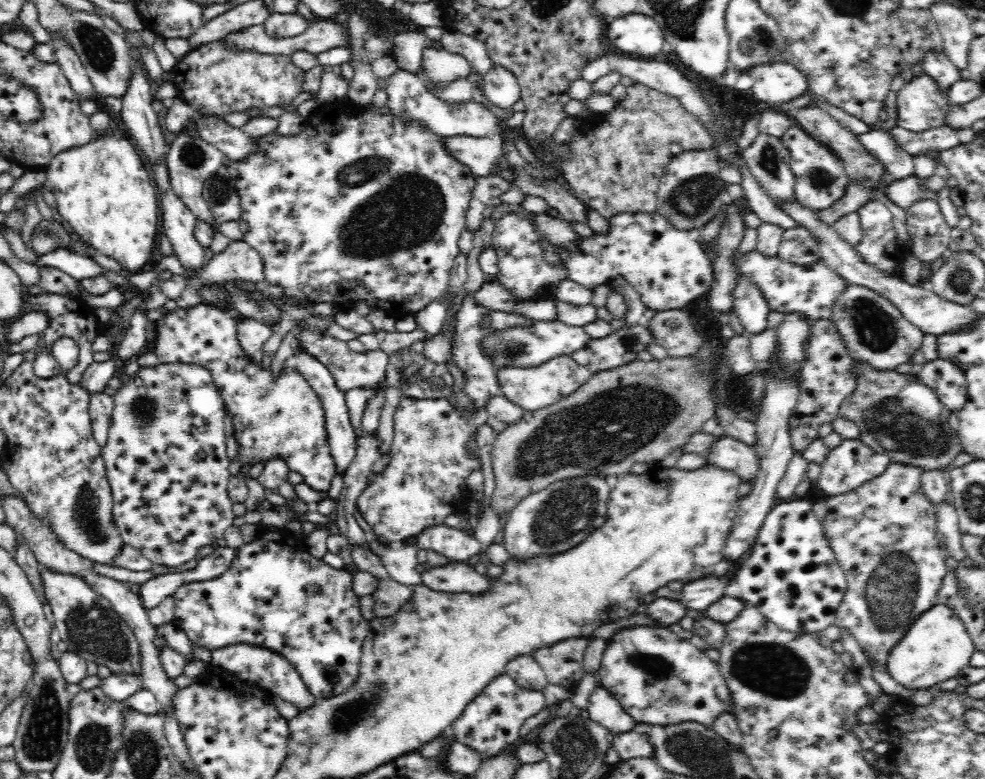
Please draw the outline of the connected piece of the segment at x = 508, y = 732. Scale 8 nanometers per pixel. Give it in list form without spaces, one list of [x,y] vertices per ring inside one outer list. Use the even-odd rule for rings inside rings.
[[[501,674],[466,704],[464,712],[451,724],[452,735],[456,742],[474,748],[483,759],[488,759],[519,740],[524,720],[538,714],[545,706],[546,699],[542,691],[522,688],[513,678]]]

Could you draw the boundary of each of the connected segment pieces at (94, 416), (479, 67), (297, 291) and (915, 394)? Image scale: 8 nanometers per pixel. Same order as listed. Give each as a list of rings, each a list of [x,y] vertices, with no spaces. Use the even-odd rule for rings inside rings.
[[[94,392],[90,396],[89,416],[92,427],[92,436],[96,443],[103,447],[108,439],[110,419],[114,410],[114,397],[107,392]]]
[[[445,27],[440,41],[444,50],[462,55],[468,60],[470,67],[482,76],[493,66],[486,45],[479,43],[473,36]]]
[[[344,98],[318,105],[314,112],[305,119],[302,131],[296,134],[296,136],[278,136],[275,132],[272,132],[272,134],[267,134],[266,136],[255,137],[258,142],[256,152],[254,152],[254,154],[248,154],[244,160],[231,162],[226,169],[228,171],[228,176],[230,176],[234,181],[235,190],[237,191],[240,199],[242,213],[238,218],[238,222],[240,223],[240,228],[243,232],[243,240],[262,255],[262,261],[264,264],[263,274],[265,277],[263,281],[265,284],[282,287],[285,290],[283,295],[284,299],[295,298],[305,301],[307,304],[314,305],[320,303],[331,303],[335,306],[339,306],[341,310],[352,310],[354,304],[364,301],[372,310],[383,310],[386,315],[396,319],[404,318],[408,314],[420,312],[422,308],[426,308],[428,304],[438,300],[450,284],[450,272],[454,266],[454,260],[459,253],[458,240],[460,240],[460,232],[462,232],[462,229],[465,227],[465,218],[476,177],[470,168],[465,164],[458,162],[453,156],[450,156],[450,153],[445,149],[443,138],[444,136],[438,136],[437,134],[426,130],[425,126],[422,126],[417,120],[410,120],[410,122],[407,122],[407,120],[400,120],[392,113],[380,113],[380,111],[378,111],[378,106],[375,106],[375,104],[356,106],[356,104],[348,104]]]
[[[854,361],[857,373],[855,391],[842,402],[839,417],[851,420],[861,431],[860,439],[878,454],[890,457],[891,462],[914,465],[922,470],[944,470],[952,467],[954,458],[963,452],[961,441],[947,420],[950,412],[938,399],[938,395],[926,384],[920,383],[913,374],[902,374],[894,370],[880,371],[866,361]]]

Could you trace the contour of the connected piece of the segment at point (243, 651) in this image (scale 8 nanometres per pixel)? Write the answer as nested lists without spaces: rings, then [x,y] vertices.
[[[240,642],[240,644],[230,644],[230,646],[210,651],[211,662],[214,666],[229,670],[241,681],[257,684],[268,690],[269,693],[286,700],[286,702],[292,702],[298,707],[299,712],[306,712],[310,706],[314,706],[318,701],[304,684],[295,666],[284,656],[272,652],[269,648]]]

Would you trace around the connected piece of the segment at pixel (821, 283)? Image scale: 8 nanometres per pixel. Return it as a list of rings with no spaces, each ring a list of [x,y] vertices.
[[[755,249],[741,256],[738,275],[742,280],[757,284],[772,311],[799,313],[812,321],[832,319],[834,304],[848,286],[822,259],[810,265],[810,268],[803,268],[798,264],[782,261],[778,256],[768,259]]]

